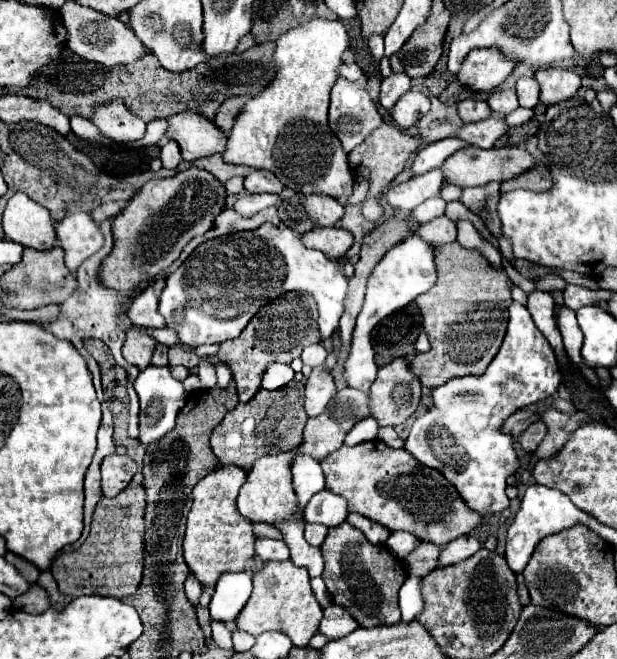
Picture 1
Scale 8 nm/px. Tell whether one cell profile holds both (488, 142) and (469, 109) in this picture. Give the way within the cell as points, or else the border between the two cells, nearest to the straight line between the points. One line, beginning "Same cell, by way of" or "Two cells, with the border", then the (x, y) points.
Two cells, with the border (465, 123), (480, 122), (480, 120), (485, 120), (486, 118), (489, 118), (491, 115), (494, 114)

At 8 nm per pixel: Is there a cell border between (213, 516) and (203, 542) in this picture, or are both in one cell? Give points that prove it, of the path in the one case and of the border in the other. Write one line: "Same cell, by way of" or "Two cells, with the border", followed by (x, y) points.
Same cell, by way of (202, 524)

